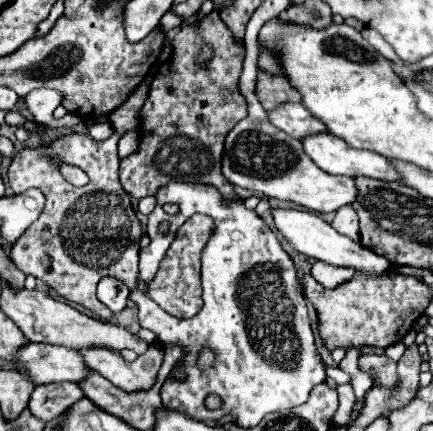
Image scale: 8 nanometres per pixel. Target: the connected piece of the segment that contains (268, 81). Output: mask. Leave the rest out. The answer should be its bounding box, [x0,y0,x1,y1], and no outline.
[255,68,299,110]

